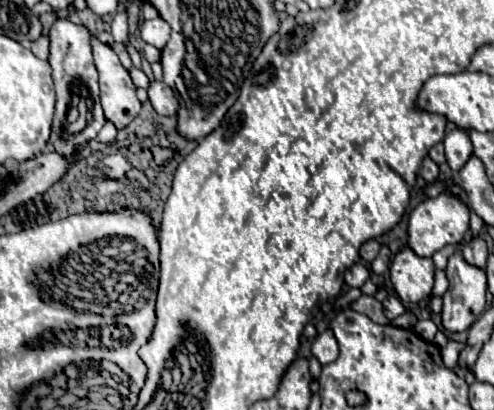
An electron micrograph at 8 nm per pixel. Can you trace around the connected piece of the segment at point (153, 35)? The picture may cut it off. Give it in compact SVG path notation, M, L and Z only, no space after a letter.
M158 16L156 20L146 20L140 26L140 34L142 34L144 42L162 50L166 46L166 42L170 40L170 24Z

